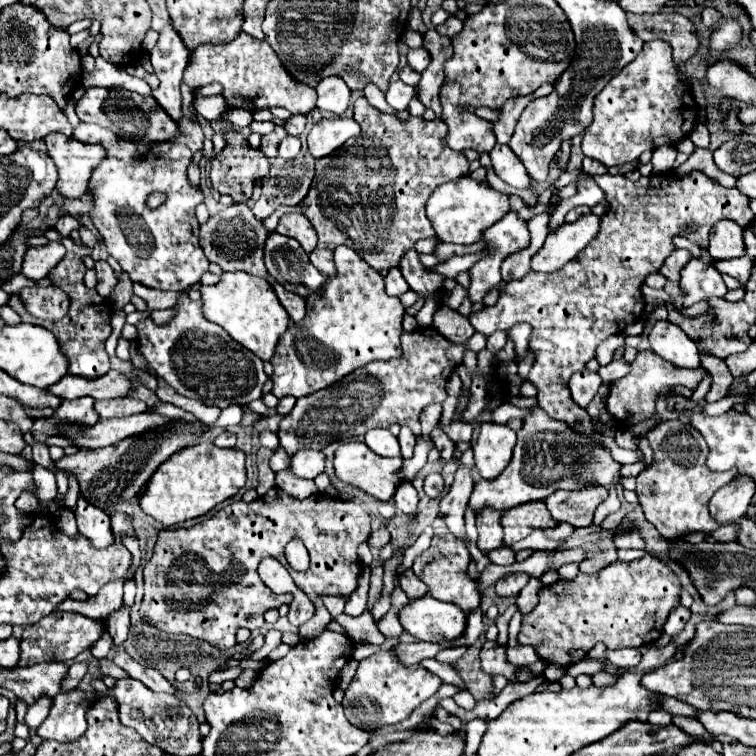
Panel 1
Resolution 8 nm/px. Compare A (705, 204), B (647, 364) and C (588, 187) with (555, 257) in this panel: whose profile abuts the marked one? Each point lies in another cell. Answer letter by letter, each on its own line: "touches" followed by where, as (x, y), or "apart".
A: touches (575, 255)
B: apart
C: touches (557, 227)

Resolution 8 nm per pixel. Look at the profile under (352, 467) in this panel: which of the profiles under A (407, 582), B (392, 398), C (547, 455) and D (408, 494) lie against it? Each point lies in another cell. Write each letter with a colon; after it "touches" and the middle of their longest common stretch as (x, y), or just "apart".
A: apart
B: touches (401, 471)
C: apart
D: touches (396, 488)

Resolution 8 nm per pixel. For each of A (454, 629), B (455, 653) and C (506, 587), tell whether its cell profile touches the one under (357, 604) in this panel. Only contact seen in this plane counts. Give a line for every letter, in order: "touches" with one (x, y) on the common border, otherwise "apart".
A: apart
B: apart
C: apart

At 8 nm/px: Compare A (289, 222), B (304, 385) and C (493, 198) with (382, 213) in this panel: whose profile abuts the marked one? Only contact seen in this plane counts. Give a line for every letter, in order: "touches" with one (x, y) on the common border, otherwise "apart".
A: touches (311, 224)
B: touches (358, 253)
C: touches (431, 195)

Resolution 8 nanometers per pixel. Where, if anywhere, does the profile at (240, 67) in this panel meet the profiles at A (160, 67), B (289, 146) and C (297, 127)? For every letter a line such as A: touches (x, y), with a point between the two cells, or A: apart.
A: touches (185, 66)
B: apart
C: touches (300, 113)

